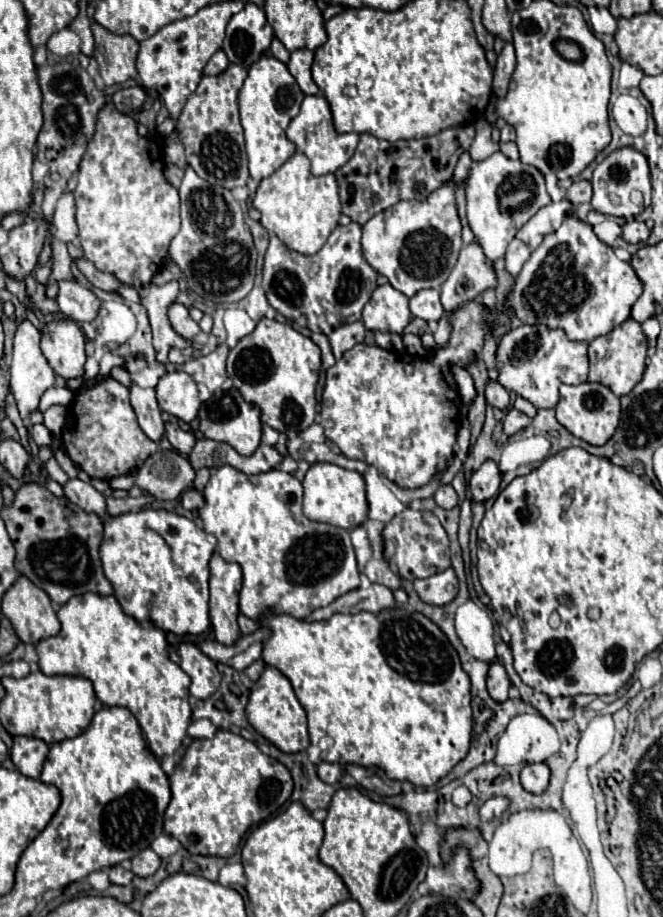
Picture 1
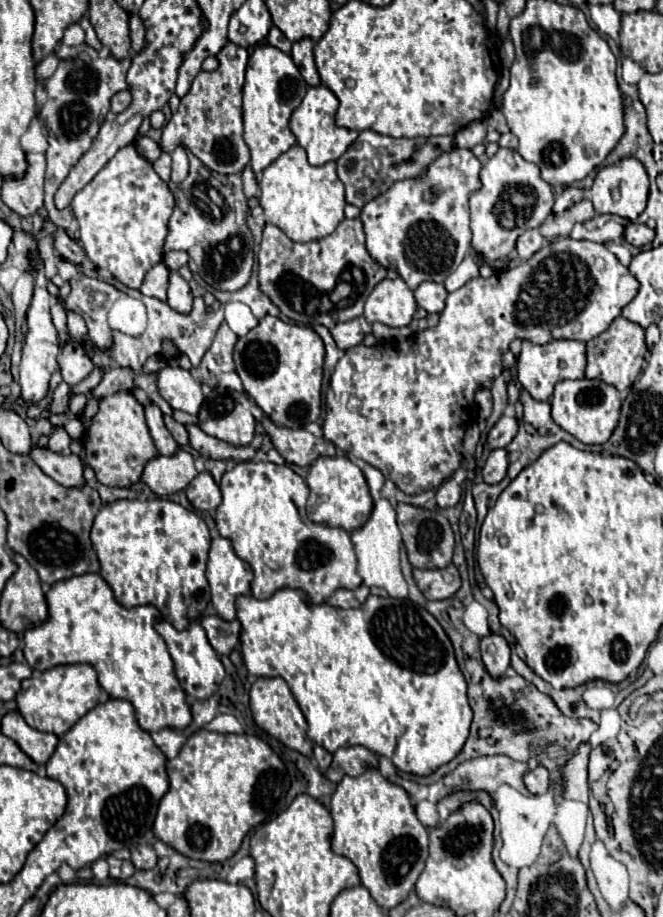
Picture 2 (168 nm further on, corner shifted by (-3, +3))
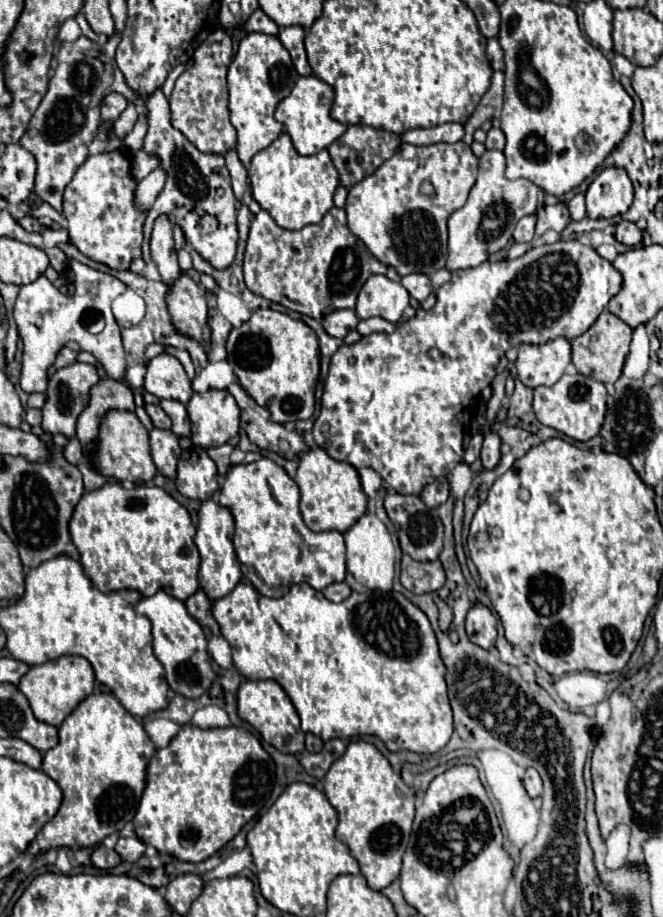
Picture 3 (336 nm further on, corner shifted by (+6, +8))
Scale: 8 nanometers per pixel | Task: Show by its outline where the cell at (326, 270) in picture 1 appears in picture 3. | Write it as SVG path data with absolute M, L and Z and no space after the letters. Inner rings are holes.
M332 207L320 223L300 231L278 227L270 213L262 209L250 225L244 265L246 287L252 293L318 321L330 311L354 309L364 281L374 273L386 273L386 265L350 233L346 211L340 207Z

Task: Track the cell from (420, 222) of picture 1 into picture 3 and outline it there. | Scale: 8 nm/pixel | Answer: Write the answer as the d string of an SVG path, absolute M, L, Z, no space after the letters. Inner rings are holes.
M434 143L434 145L402 145L400 151L388 161L384 161L372 175L364 177L360 183L348 189L346 197L346 215L348 215L348 227L350 231L364 241L368 251L384 265L394 267L398 275L408 273L424 273L434 275L446 265L448 255L448 231L446 221L452 211L460 209L470 189L476 183L476 171L478 171L478 157L472 153L472 149L464 143ZM424 181L430 181L434 187L434 195L426 197L420 193L420 185Z

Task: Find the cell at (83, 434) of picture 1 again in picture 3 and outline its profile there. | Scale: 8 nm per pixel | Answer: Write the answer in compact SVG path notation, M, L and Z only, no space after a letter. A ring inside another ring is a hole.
M110 411L104 415L100 425L100 437L96 443L96 451L92 455L92 465L98 473L106 477L114 477L118 481L128 479L136 485L150 481L156 475L156 465L150 455L148 431L138 421L138 417L130 411Z

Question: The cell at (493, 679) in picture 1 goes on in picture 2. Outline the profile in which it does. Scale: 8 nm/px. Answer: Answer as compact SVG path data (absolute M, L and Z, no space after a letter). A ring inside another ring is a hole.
M489 634L481 638L481 654L485 668L493 678L505 676L505 670L509 668L509 646L503 636Z

